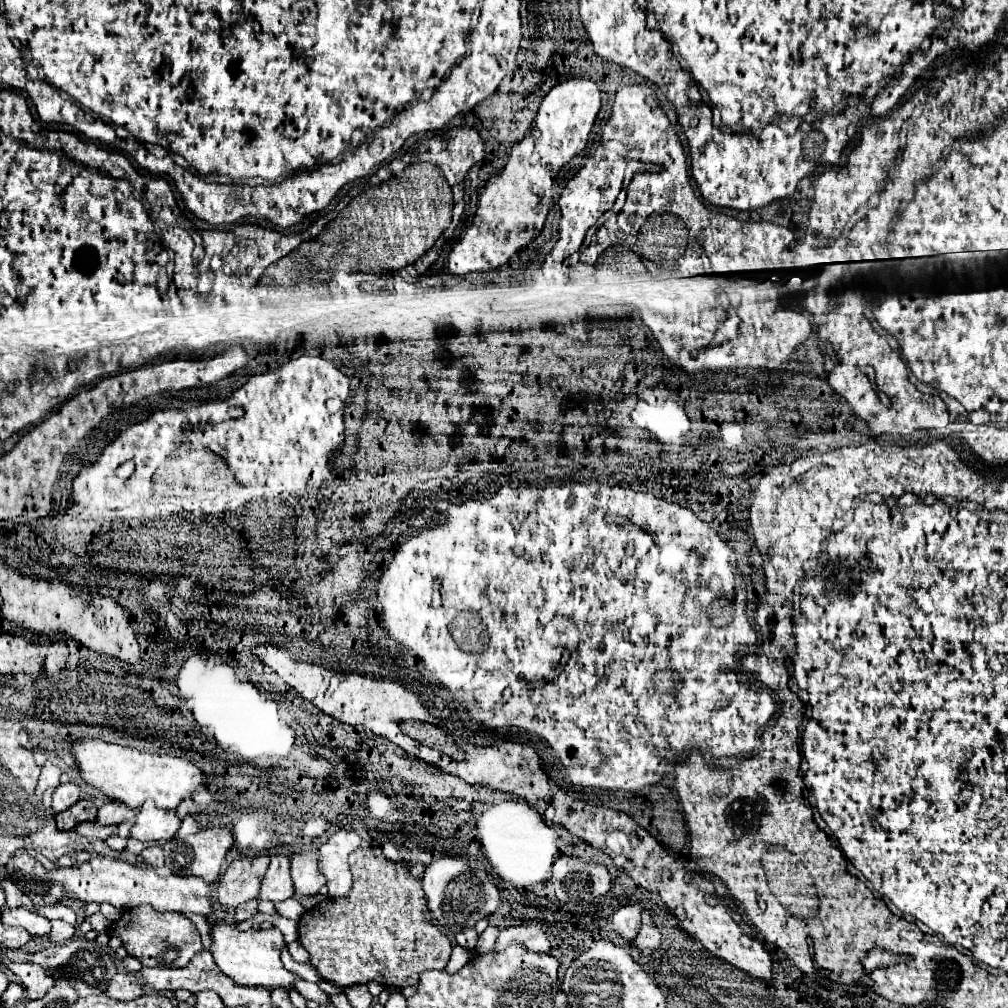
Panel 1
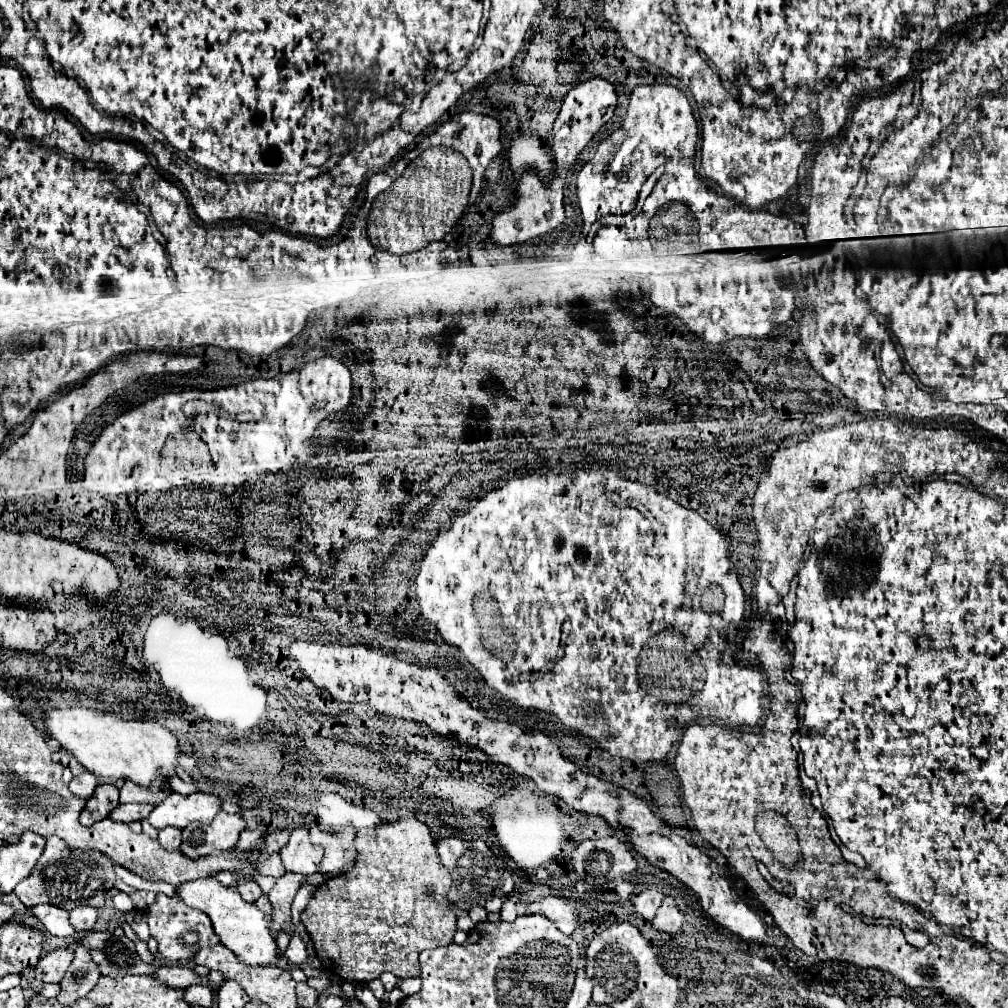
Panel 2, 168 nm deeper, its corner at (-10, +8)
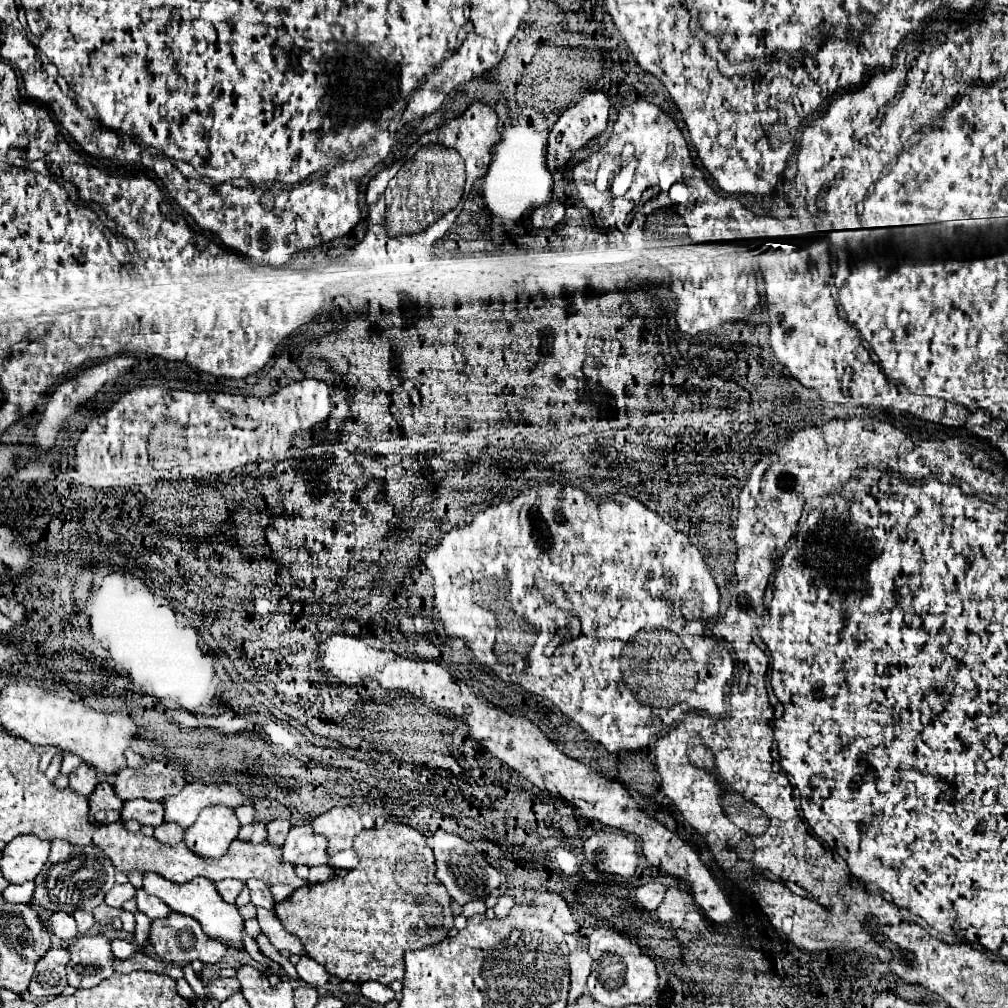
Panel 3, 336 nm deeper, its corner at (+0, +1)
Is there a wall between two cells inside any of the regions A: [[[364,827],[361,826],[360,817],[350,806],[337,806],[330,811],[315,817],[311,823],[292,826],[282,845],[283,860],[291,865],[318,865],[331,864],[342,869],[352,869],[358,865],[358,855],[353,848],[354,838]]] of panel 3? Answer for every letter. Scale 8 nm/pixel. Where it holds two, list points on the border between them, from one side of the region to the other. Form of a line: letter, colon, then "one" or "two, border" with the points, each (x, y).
A: two, border (311, 823), (313, 829), (327, 841), (326, 855), (328, 863)

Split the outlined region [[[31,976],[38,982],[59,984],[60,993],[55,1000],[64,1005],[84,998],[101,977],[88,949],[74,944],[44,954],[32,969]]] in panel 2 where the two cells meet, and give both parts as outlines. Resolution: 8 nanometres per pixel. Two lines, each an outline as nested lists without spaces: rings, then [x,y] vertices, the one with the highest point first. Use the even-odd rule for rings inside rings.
[[[74,944],[69,945],[67,948],[61,947],[47,952],[36,963],[36,967],[31,971],[31,976],[38,982],[59,984],[61,978],[64,977],[64,973],[70,967],[74,955]]]
[[[74,945],[74,947],[74,959],[64,973],[64,977],[61,978],[60,993],[55,997],[55,1000],[64,1005],[74,1004],[80,998],[84,998],[101,977],[96,964],[92,962],[88,949],[80,945]]]

